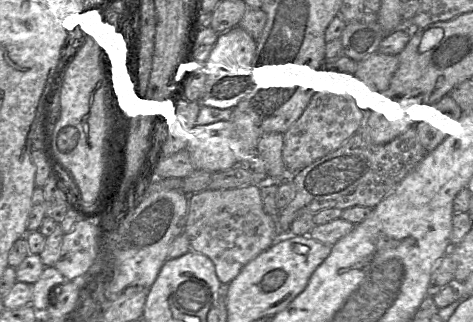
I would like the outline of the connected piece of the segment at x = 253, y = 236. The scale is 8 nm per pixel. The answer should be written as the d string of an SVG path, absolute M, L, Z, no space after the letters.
M248 185L248 186L228 188L228 189L206 189L188 196L189 196L189 207L188 207L188 214L184 228L184 233L186 233L186 235L189 238L191 244L191 250L204 254L212 260L212 262L215 265L216 274L222 284L229 284L231 281L233 281L238 276L241 269L248 262L256 258L260 253L268 249L278 240L278 232L274 217L265 212L261 197L261 191L258 185Z

